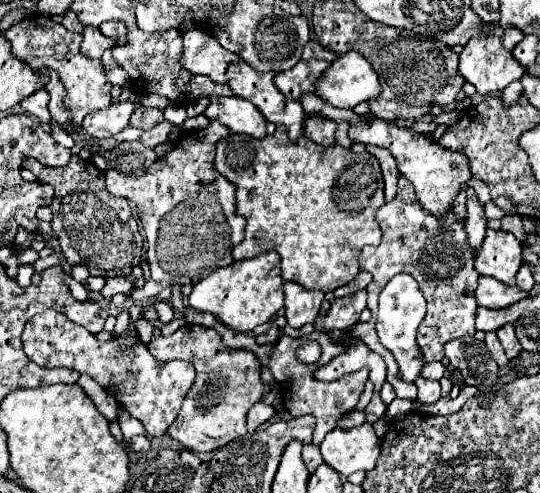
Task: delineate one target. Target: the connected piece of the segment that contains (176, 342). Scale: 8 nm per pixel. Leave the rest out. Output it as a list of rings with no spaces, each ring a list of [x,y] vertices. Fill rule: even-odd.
[[[184,325],[178,331],[174,331],[172,335],[158,335],[148,343],[148,351],[158,359],[158,361],[168,361],[168,359],[184,359],[190,361],[196,367],[196,381],[190,389],[190,393],[186,395],[182,409],[176,417],[176,421],[168,427],[168,435],[178,439],[186,449],[194,451],[194,453],[210,453],[216,451],[218,447],[240,439],[246,435],[246,413],[248,409],[262,399],[264,393],[264,385],[260,381],[260,363],[258,359],[246,351],[246,349],[230,349],[222,343],[222,337],[216,333],[216,329],[210,327],[200,327],[200,325]],[[214,391],[220,393],[220,399],[216,405],[202,405],[202,399],[206,399],[208,395],[212,395]]]

